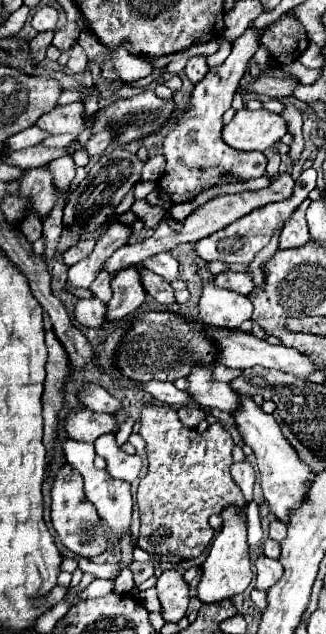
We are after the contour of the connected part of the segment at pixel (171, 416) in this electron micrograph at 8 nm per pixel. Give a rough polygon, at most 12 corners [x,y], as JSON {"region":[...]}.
{"region":[[142,406],[136,544],[198,558],[208,518],[246,506],[232,436]]}

